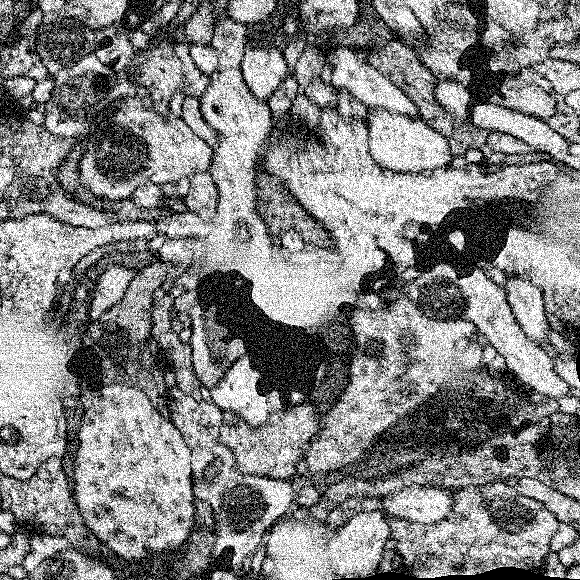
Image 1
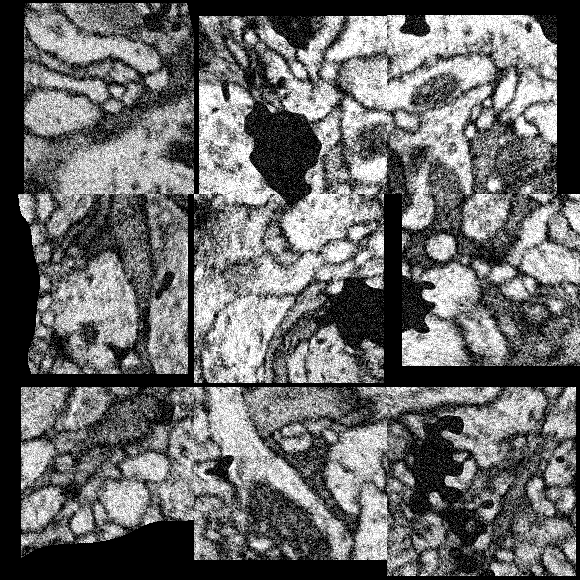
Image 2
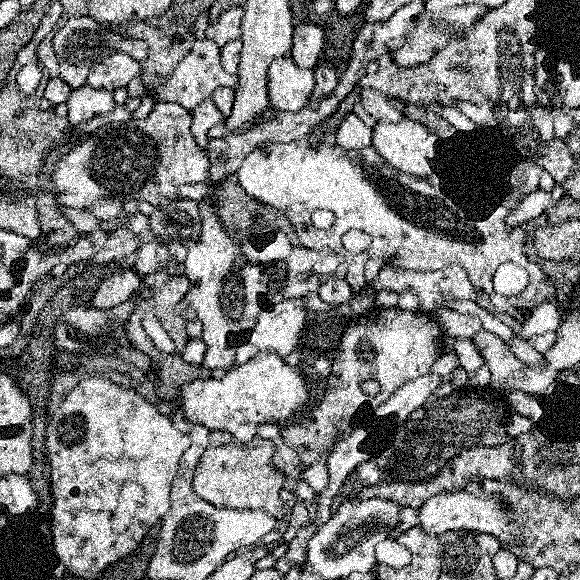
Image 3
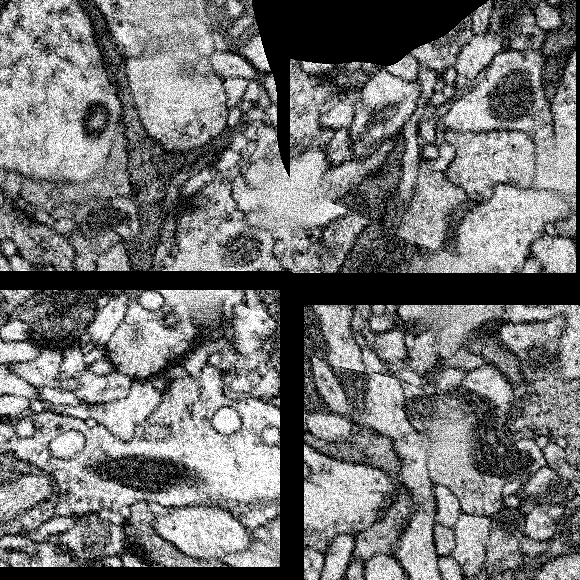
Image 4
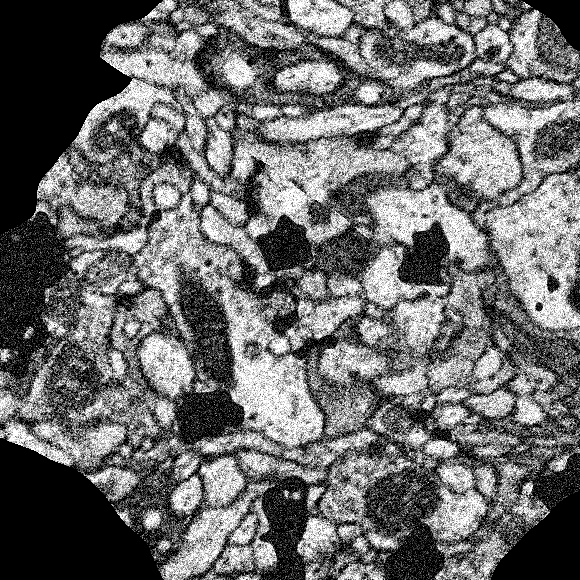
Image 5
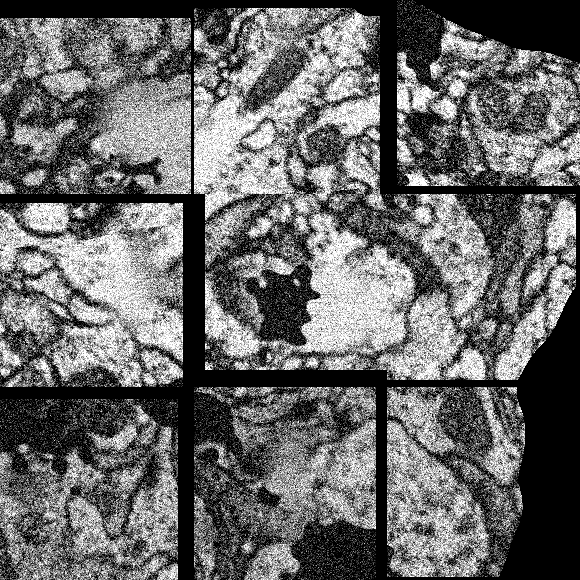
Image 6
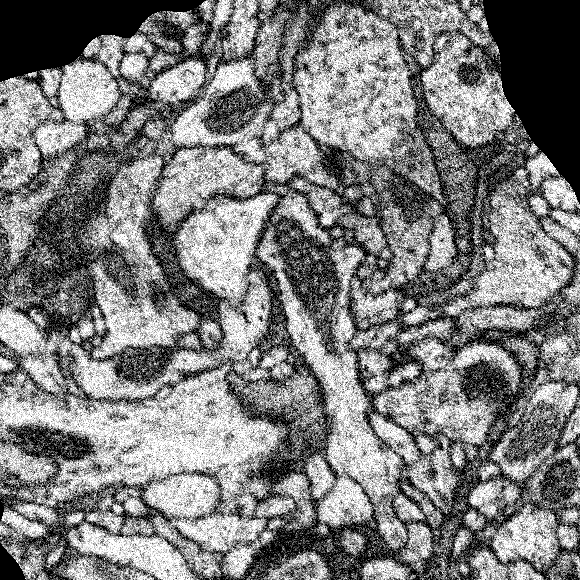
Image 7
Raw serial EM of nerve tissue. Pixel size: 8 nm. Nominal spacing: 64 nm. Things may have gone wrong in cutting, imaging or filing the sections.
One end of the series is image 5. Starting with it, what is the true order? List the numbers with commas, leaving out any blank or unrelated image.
5, 3, 4, 6, 1, 7, 2

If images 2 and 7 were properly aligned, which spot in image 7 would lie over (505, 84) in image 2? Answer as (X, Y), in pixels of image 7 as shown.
(69, 366)

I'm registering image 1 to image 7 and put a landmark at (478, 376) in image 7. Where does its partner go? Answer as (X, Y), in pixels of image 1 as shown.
(126, 161)

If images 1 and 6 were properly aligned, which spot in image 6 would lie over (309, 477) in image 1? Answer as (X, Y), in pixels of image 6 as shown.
(479, 315)

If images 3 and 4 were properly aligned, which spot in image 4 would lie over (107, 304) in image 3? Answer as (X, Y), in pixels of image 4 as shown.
(108, 255)

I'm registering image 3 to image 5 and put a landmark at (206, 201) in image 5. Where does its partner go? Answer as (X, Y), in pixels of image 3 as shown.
(473, 297)

